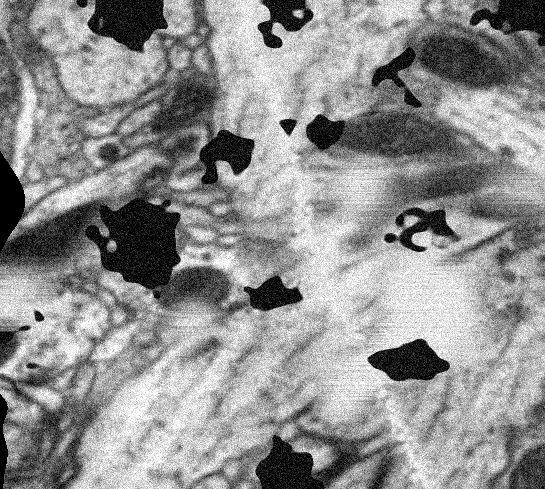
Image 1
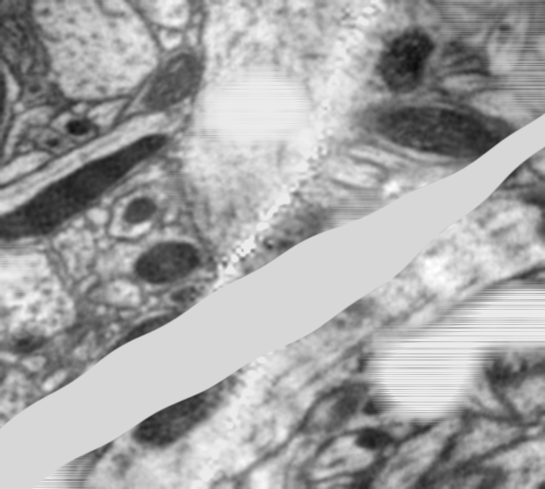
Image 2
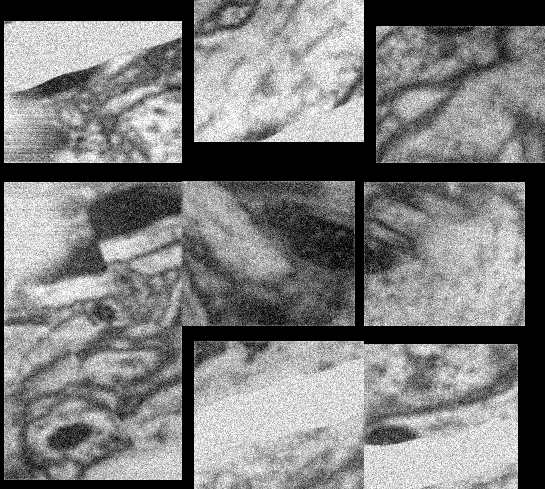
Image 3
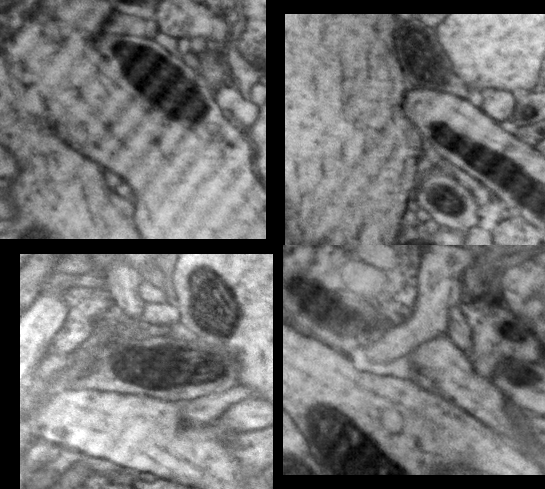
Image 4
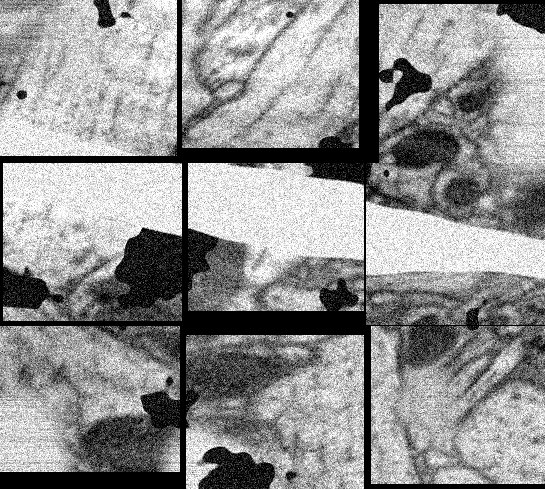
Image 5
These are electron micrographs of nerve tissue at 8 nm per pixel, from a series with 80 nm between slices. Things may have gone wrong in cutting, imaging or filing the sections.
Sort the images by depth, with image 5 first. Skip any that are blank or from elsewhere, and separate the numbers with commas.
5, 1, 3, 2, 4

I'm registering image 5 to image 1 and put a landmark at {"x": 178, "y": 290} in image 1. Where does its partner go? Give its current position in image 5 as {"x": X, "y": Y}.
{"x": 439, "y": 152}

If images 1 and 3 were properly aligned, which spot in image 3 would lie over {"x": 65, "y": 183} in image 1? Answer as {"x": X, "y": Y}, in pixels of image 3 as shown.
{"x": 133, "y": 261}

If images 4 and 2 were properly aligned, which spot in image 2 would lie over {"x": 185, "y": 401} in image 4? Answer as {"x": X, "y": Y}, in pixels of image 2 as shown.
{"x": 437, "y": 168}

